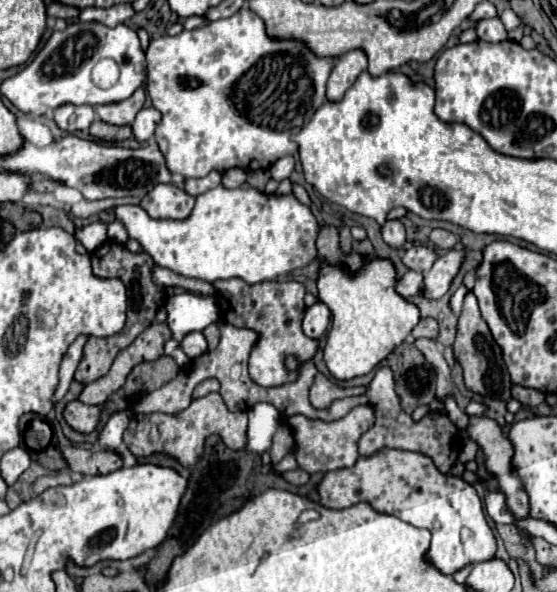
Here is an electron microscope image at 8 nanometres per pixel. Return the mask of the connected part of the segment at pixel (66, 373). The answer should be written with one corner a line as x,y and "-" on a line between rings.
80,335
80,337
68,347
68,351
66,351
66,355
64,355
64,359
62,359
62,365
60,365
60,381
58,381
58,385
56,385
52,403
58,403
58,401
64,397
64,393
68,391
68,387
70,387
70,383
72,383
72,379
74,379
74,371
76,371
80,359
82,359
82,349
84,349
86,339
88,339
88,337

